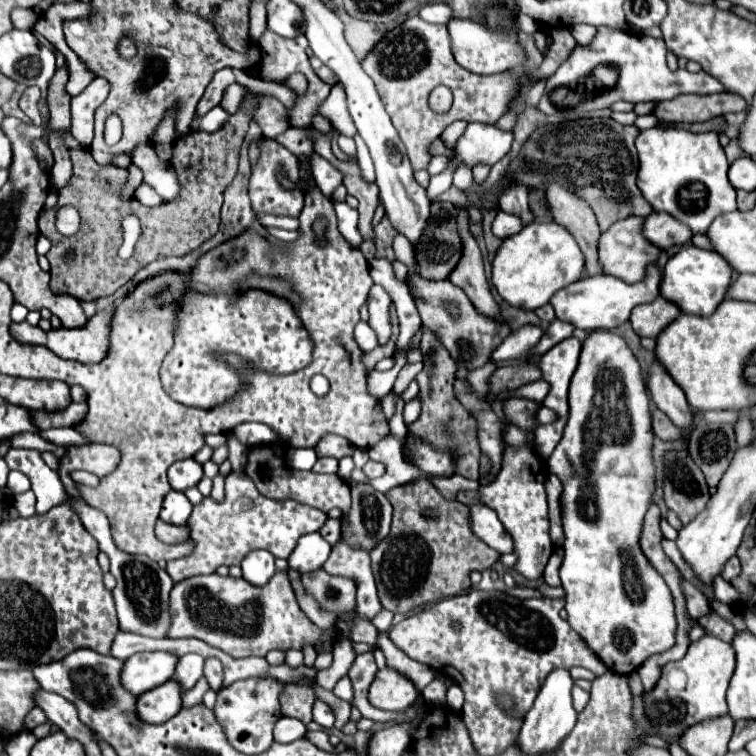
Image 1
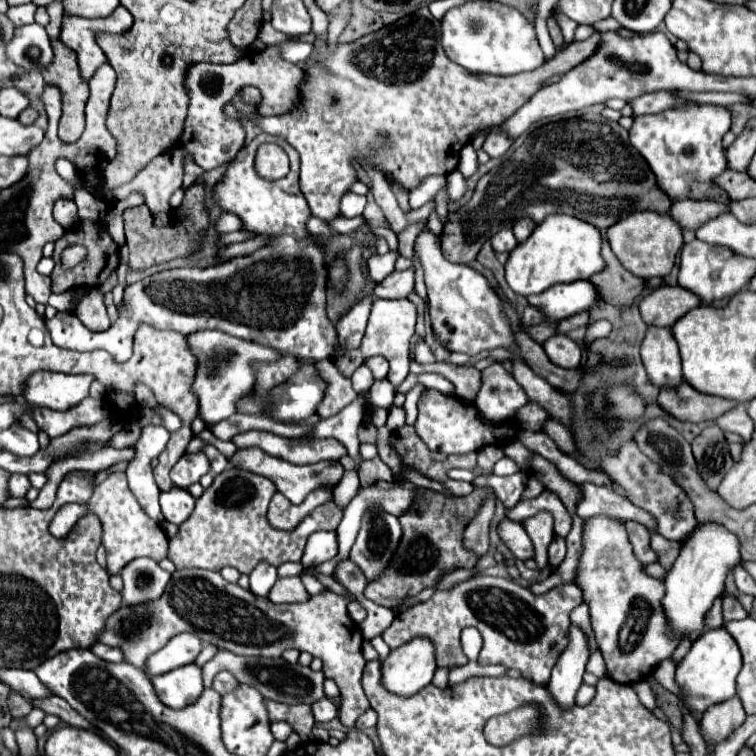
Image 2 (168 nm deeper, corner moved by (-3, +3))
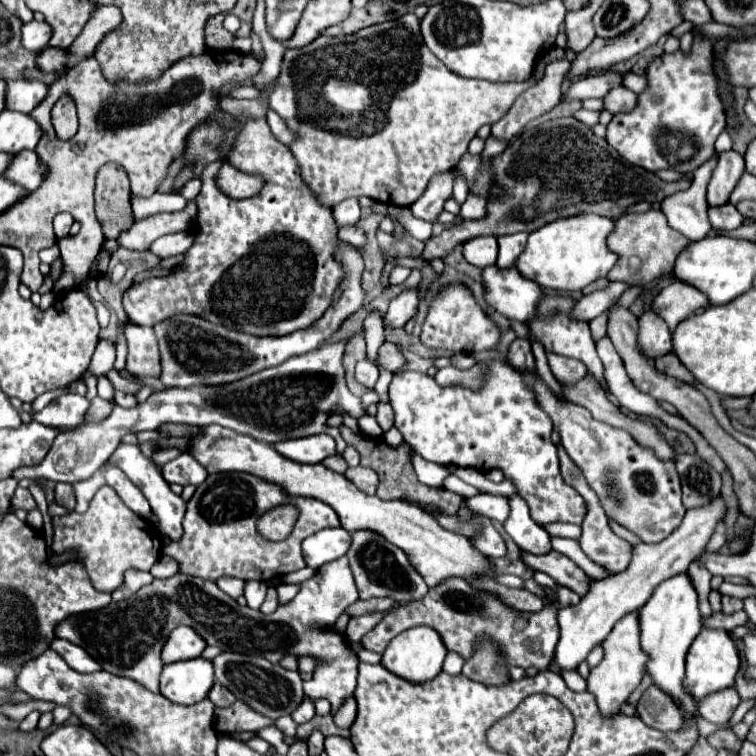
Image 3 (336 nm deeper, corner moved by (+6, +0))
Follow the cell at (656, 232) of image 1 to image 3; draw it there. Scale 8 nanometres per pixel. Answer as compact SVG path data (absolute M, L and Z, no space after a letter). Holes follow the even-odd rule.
M732 203L708 209L708 217L710 217L710 223L714 229L728 229L730 231L730 229L738 229L744 223L744 217L740 215L740 211Z

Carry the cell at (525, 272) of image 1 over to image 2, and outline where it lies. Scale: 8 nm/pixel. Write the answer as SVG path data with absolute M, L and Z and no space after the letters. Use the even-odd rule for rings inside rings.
M553 214L537 224L533 234L517 244L505 264L505 280L515 294L533 296L541 294L553 284L589 280L597 270L603 270L601 258L601 232L579 218L567 214Z

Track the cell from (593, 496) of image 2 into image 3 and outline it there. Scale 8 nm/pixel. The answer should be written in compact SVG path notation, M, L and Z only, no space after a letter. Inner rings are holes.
M486 361L484 385L480 385L480 389L468 389L464 385L442 387L434 381L434 377L416 371L396 373L390 383L390 405L394 409L394 427L404 435L404 441L424 459L440 465L452 463L456 467L472 467L482 473L492 469L502 471L504 479L512 481L516 493L528 503L530 517L542 527L558 521L576 525L582 523L586 505L576 489L572 489L560 475L558 451L550 441L552 419L548 417L548 413L544 413L544 409L540 409L536 395L532 393L532 389L528 389L528 385L524 385L522 375L514 371L506 361Z

